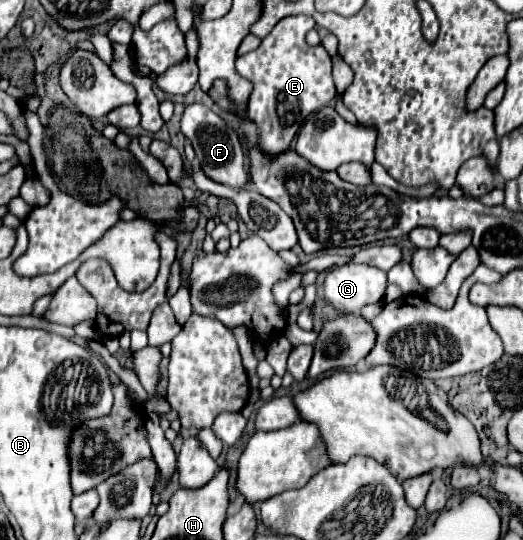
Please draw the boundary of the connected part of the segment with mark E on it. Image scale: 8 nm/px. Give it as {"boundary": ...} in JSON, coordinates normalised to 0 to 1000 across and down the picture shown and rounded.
{"boundary":[[[547,30],[486,96],[455,104],[449,113],[453,133],[486,156],[470,196],[470,215],[493,230],[493,270],[501,270],[509,285],[547,281],[585,215],[616,204],[642,178],[631,100],[616,81],[589,85],[585,78],[585,59],[600,48],[604,41],[593,30]]]}

